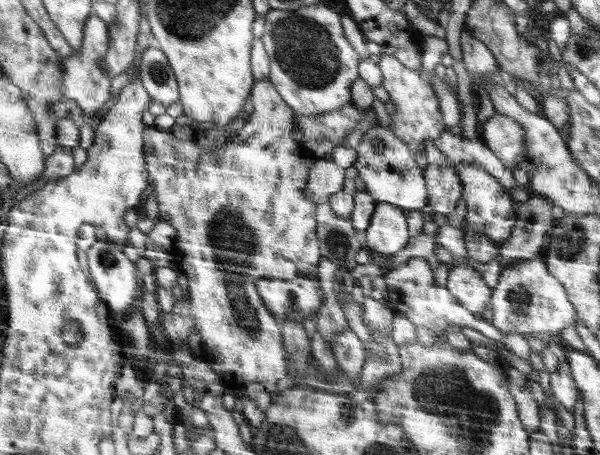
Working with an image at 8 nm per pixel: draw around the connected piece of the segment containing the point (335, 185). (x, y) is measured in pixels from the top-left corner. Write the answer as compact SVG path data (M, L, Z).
M316 159L308 177L308 192L312 193L312 201L329 203L330 195L343 190L344 171L334 160Z

